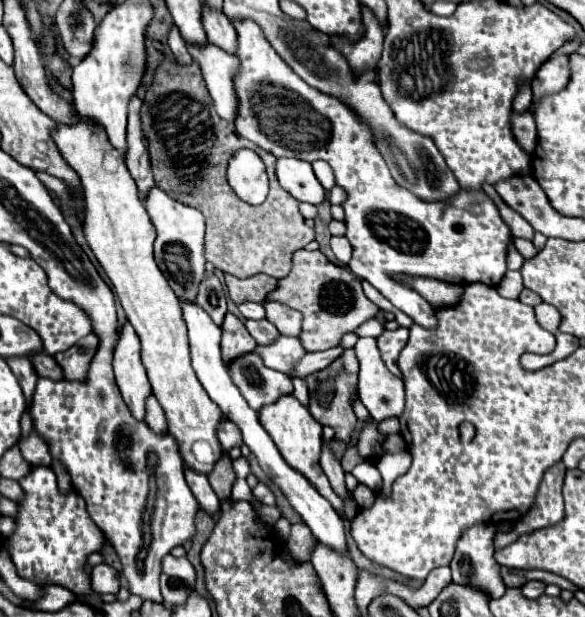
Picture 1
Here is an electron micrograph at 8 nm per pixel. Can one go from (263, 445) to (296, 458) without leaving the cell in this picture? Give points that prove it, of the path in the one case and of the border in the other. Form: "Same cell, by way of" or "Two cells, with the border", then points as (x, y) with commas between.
Two cells, with the border (258, 413), (263, 428), (273, 439), (285, 462), (293, 470), (305, 476), (315, 487), (315, 490), (323, 498), (326, 498), (341, 516)

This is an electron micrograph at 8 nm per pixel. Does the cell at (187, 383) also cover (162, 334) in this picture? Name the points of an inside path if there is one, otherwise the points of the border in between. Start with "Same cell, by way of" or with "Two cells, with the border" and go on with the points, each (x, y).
Same cell, by way of (176, 362)

